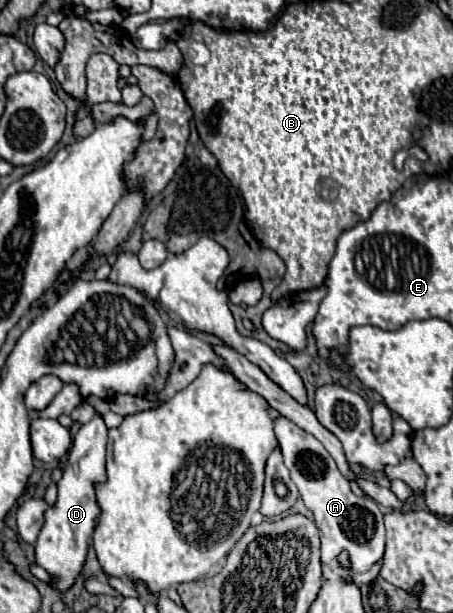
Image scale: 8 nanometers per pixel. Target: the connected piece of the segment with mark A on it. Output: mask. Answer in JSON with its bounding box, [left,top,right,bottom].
[275,415,385,577]

